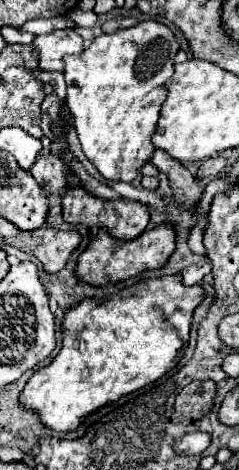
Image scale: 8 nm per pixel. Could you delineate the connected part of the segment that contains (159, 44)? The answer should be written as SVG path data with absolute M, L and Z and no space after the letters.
M141 21L137 27L121 29L113 35L97 37L89 49L81 55L69 55L63 63L63 75L67 83L67 107L73 117L77 137L85 157L95 165L95 169L109 181L133 181L141 177L141 167L153 157L151 135L159 119L159 107L165 101L167 89L163 85L173 75L173 59L179 51L179 41L173 31L159 21Z

